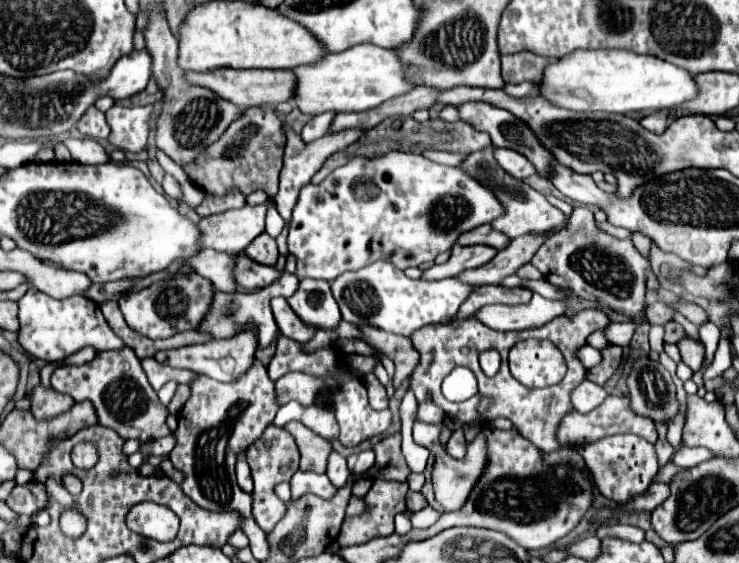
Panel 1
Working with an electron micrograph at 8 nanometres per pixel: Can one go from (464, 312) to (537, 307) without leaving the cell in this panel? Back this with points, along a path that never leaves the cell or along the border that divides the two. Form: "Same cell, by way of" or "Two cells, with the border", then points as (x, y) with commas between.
Two cells, with the border (474, 317), (474, 314), (478, 313), (478, 310), (481, 310), (484, 306), (487, 305), (527, 304), (532, 299), (533, 293)

